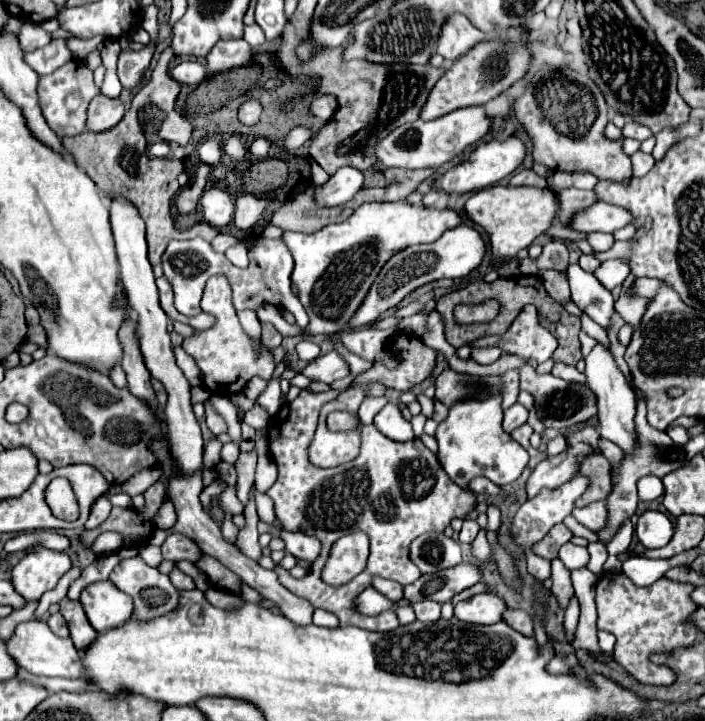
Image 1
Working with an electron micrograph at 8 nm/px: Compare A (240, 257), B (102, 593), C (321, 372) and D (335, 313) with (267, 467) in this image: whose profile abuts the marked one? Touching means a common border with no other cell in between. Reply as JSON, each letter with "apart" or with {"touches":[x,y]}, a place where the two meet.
{"A":"apart","B":"apart","C":"apart","D":"apart"}

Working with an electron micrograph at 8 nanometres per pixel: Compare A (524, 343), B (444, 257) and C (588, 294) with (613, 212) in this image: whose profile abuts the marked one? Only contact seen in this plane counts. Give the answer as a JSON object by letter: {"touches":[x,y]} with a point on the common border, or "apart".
{"A":"apart","B":"apart","C":"apart"}

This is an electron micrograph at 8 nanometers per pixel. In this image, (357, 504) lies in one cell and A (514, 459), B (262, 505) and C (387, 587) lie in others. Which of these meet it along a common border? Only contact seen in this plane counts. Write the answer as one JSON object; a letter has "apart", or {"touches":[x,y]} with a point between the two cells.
{"A":{"touches":[448,475]},"B":{"touches":[273,505]},"C":{"touches":[386,578]}}

